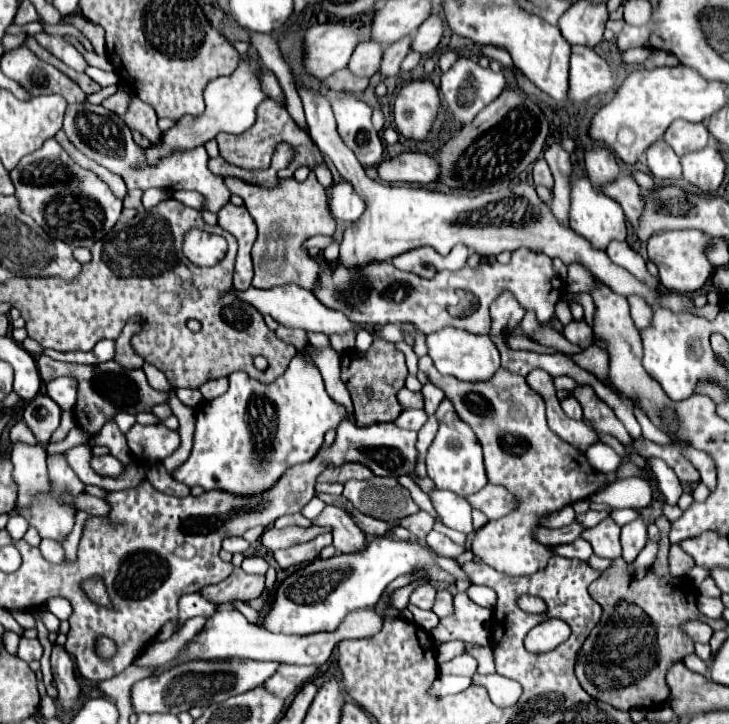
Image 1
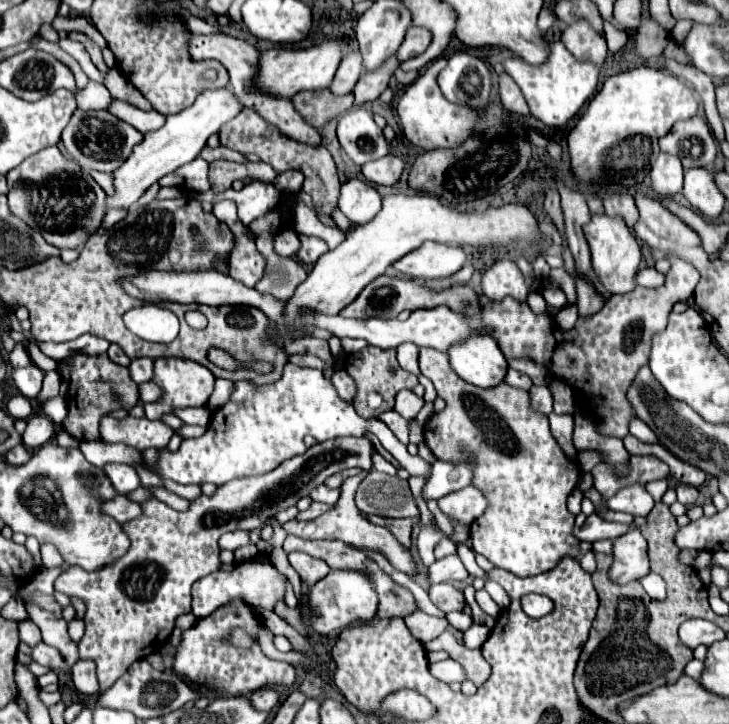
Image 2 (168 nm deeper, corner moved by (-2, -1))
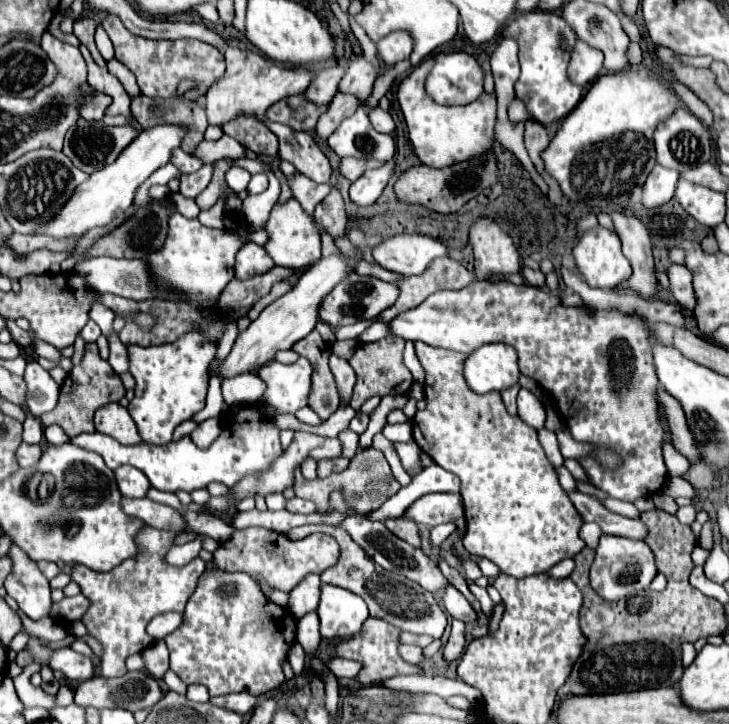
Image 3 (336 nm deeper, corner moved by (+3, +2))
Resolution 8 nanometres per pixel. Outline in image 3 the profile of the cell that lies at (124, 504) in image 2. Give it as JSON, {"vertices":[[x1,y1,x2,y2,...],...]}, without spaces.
{"vertices":[[123,497,121,509,123,509,123,513,137,517,145,525,151,525,151,527,157,527,157,529,169,529,169,527,185,527,187,529,187,523,183,521,183,517,175,509,161,505,161,503,155,503,147,497,143,497,143,499]]}

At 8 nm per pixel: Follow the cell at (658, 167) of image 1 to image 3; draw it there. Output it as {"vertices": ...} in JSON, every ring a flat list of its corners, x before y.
{"vertices":[[655,165,643,185,643,205,653,209,671,201,677,179,679,179,679,173,675,169]]}

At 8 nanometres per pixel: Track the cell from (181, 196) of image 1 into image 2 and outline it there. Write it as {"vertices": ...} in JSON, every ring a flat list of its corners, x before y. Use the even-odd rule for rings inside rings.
{"vertices":[[252,182,248,184,244,190,236,192,236,190,226,190,222,192,218,198,216,194,212,194,212,190,196,196,200,202,220,202,220,200,234,200,238,204,239,220,246,226,248,226,256,214,266,214,270,208,274,208,278,202,280,202,280,192,276,190,276,186,272,182],[258,208,258,212,254,212]]}

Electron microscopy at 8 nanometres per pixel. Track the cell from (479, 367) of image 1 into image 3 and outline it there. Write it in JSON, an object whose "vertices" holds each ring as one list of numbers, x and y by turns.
{"vertices":[[503,343,481,345,465,359,465,379,475,393,501,391,519,381,517,353]]}

